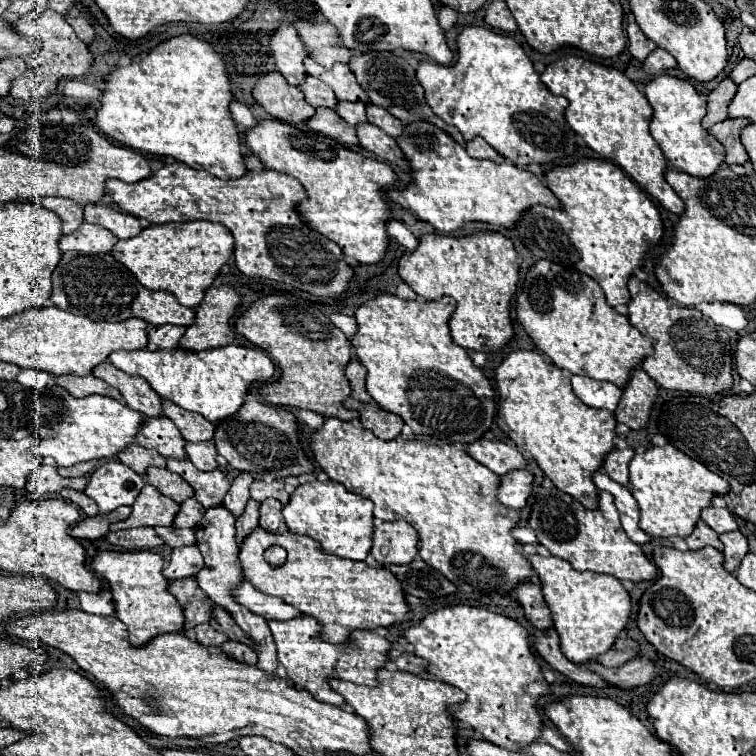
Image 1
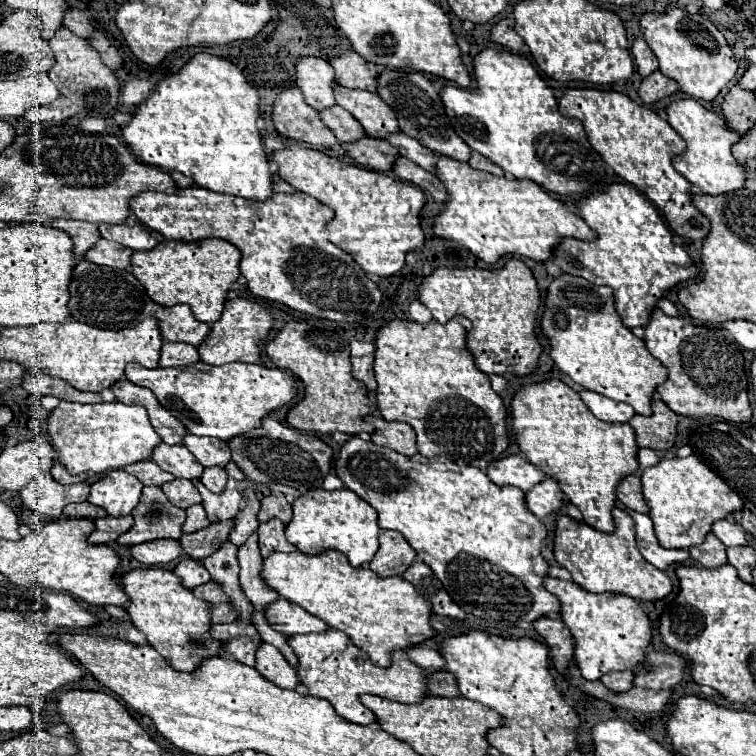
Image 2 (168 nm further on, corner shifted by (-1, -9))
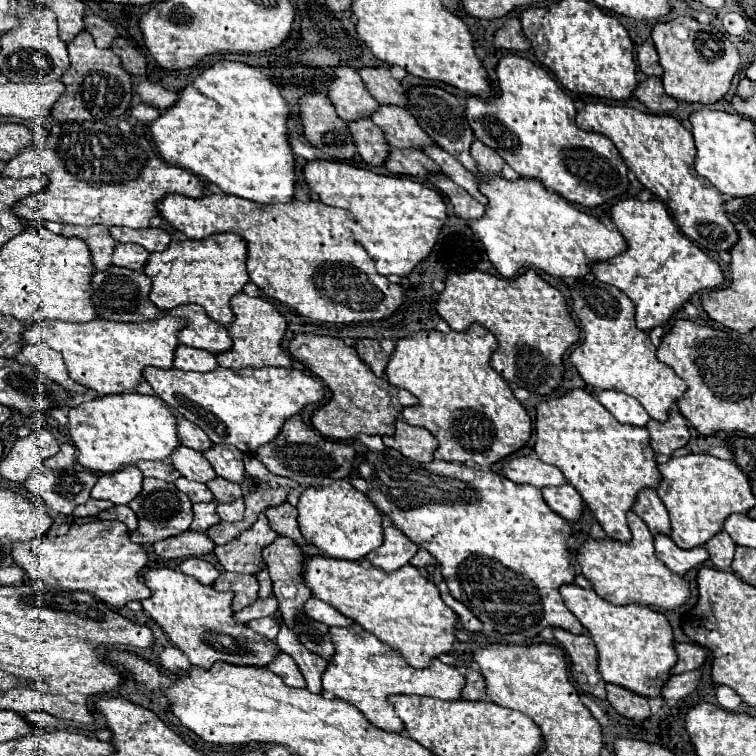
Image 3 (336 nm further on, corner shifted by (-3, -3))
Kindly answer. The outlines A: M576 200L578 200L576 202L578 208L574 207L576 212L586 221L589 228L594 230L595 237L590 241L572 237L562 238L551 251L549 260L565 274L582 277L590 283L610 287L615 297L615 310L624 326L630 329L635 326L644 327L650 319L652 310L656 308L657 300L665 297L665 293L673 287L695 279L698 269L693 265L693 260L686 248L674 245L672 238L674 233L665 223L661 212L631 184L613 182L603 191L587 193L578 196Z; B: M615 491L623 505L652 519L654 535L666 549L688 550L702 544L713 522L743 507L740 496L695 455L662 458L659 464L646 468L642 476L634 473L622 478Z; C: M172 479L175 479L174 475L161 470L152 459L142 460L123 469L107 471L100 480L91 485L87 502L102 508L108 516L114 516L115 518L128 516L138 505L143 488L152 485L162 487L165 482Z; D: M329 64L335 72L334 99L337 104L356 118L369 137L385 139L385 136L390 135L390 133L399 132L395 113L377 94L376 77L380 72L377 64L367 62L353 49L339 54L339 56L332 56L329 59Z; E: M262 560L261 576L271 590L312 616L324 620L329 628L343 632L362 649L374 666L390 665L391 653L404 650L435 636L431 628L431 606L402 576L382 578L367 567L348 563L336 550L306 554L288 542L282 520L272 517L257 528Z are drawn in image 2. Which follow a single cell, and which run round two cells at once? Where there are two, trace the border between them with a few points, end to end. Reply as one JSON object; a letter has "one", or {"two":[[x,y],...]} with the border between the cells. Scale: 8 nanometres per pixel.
{"A":"one","B":{"two":[[641,476],[640,488],[643,501],[648,508],[647,514]]},"C":{"two":[[122,469],[131,473],[145,486]]},"D":{"two":[[335,83],[337,82],[349,88],[367,89],[376,93]]},"E":{"two":[[296,549],[289,552],[275,550],[263,558]]}}

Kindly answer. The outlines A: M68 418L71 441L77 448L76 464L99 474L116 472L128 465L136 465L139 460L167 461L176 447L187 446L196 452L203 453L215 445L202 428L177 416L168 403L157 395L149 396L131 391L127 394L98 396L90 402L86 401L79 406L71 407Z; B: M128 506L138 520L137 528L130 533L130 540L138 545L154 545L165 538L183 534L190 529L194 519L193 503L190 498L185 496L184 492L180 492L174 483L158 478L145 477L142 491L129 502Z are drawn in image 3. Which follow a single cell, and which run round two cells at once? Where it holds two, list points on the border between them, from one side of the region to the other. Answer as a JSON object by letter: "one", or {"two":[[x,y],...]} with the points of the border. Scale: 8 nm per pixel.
{"A":{"two":[[178,416],[176,418],[177,436],[183,445]]},"B":"one"}

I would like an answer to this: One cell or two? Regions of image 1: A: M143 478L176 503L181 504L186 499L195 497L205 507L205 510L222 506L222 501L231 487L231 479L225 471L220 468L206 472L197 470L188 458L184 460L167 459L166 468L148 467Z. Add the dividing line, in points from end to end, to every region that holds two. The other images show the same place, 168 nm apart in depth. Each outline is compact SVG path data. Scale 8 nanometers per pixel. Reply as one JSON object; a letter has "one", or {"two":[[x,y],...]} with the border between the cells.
{"A":{"two":[[166,468],[176,472],[192,488],[194,496]]}}

